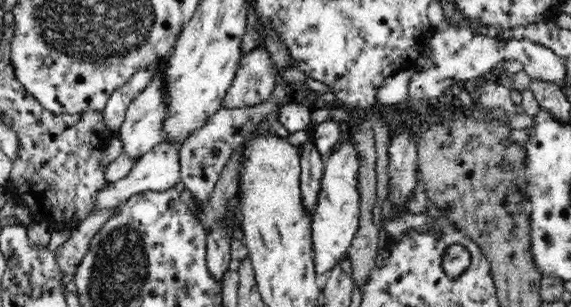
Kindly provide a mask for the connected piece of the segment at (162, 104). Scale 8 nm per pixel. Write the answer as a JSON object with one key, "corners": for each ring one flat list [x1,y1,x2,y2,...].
{"corners":[[162,59,158,62,157,67,158,73,156,73,154,81,149,83,148,87,132,101,132,104,128,107,125,121,120,127,119,138,124,144,123,151,126,152,127,157,133,159,138,159,140,156,149,153,165,137,162,127,164,127,164,121,168,118,170,112,167,99,165,99,167,85,164,83,167,81,166,69,168,68,168,62,166,62,166,59]]}

